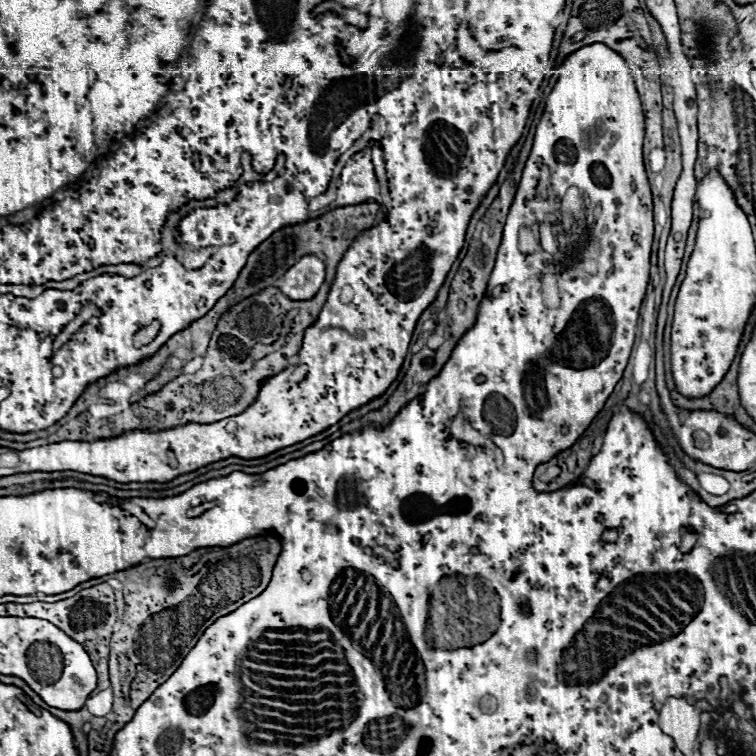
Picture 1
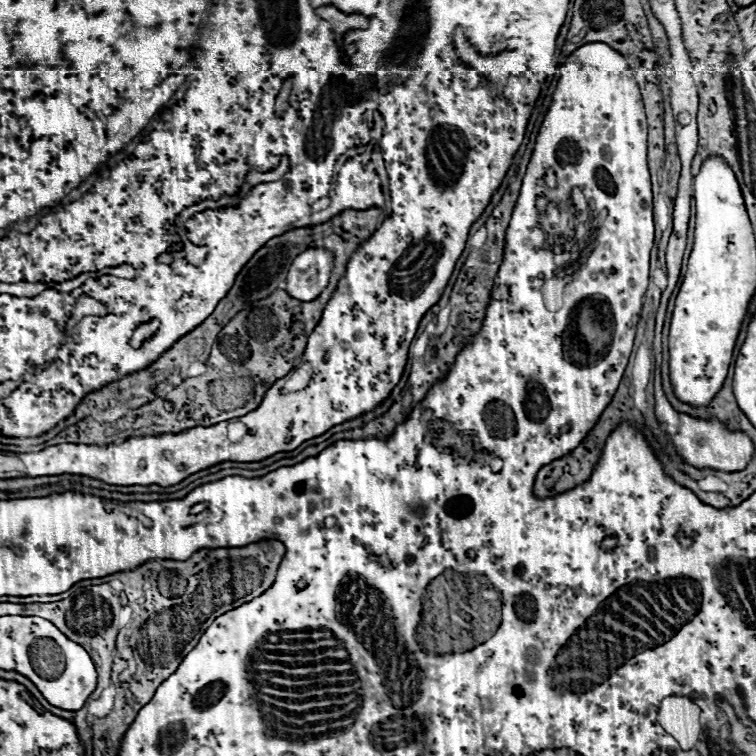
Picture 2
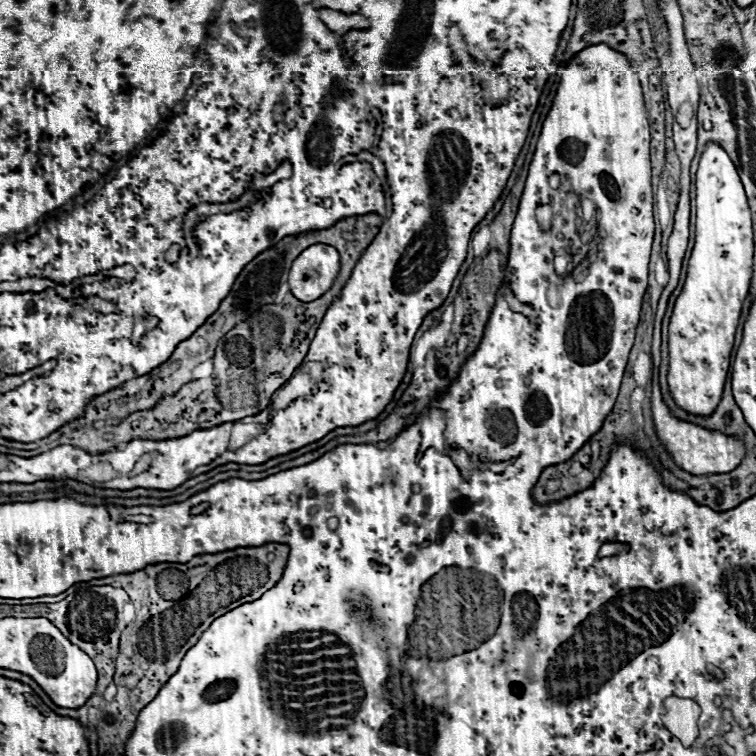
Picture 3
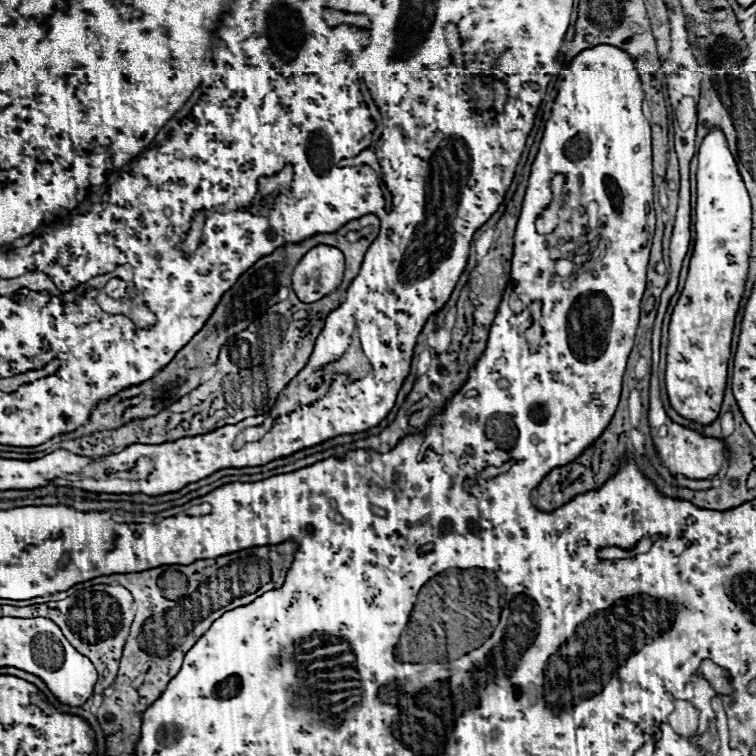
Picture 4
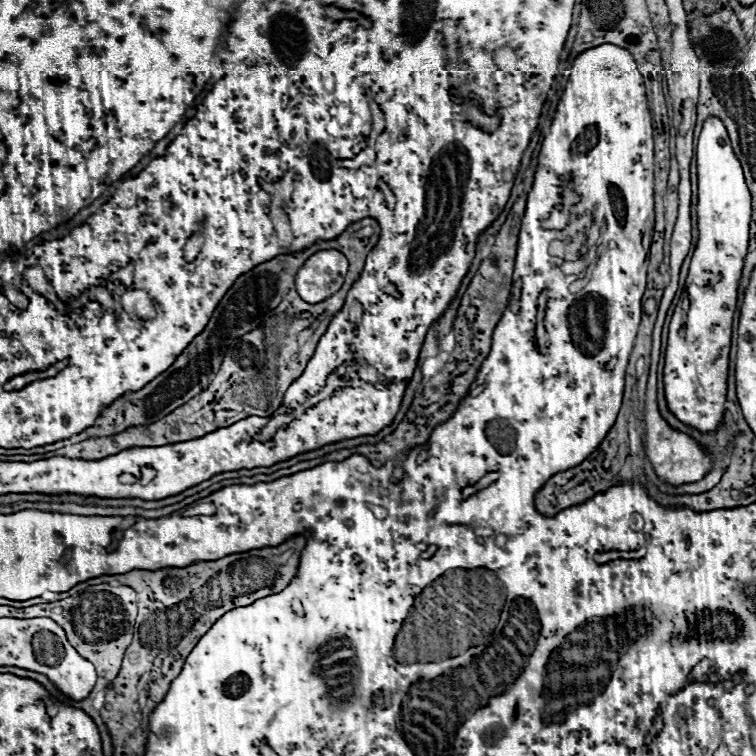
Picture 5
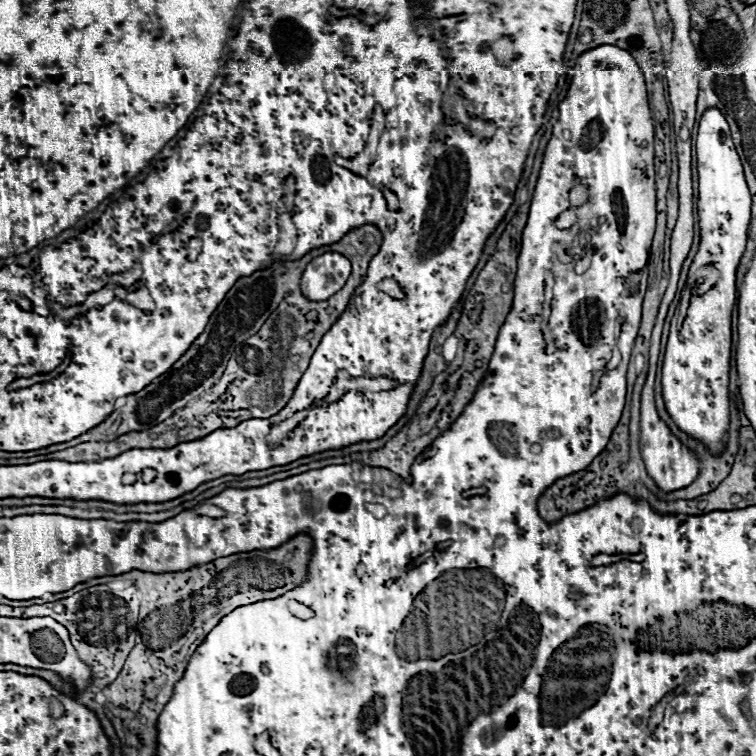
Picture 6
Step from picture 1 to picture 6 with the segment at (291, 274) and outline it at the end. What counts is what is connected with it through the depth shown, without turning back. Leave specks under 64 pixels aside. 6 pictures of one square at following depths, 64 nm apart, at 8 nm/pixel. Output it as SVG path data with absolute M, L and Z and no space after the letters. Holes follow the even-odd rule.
M328 252L314 258L302 274L302 292L308 300L328 300L340 292L350 276L350 262L342 254Z

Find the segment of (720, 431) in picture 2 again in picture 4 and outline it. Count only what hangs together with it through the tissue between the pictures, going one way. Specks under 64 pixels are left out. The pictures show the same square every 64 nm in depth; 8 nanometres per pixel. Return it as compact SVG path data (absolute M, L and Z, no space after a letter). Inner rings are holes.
M654 374L654 378L650 380L650 408L648 408L648 424L650 424L650 436L656 448L658 458L666 464L666 468L670 470L670 474L682 474L690 480L704 480L710 478L714 474L718 474L722 470L722 462L724 462L724 450L726 444L720 440L712 440L712 438L702 438L698 432L688 430L676 422L672 422L662 404L660 404L660 390L658 390L658 378Z

